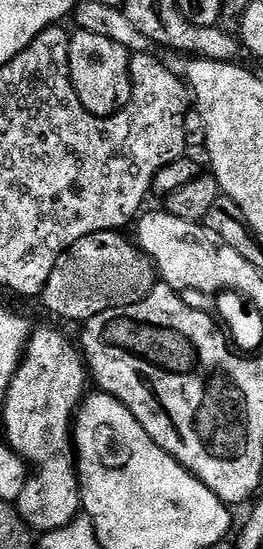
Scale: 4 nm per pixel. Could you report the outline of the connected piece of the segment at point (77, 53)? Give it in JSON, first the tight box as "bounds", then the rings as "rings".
{"bounds":[69,29,131,118],"rings":[[[76,29],[70,35],[69,44],[69,72],[73,80],[73,88],[81,100],[81,104],[90,114],[96,114],[99,118],[108,118],[125,108],[131,99],[131,51],[113,40],[105,40],[105,36],[96,36],[93,32],[85,32]]]}

